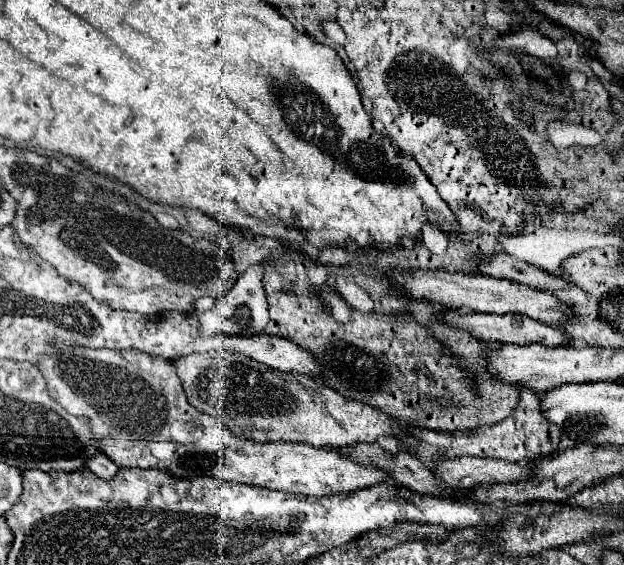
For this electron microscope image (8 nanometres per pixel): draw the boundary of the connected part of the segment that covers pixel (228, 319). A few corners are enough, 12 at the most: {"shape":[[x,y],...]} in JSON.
{"shape":[[251,264],[199,316],[201,332],[253,336],[269,322],[265,268]]}

